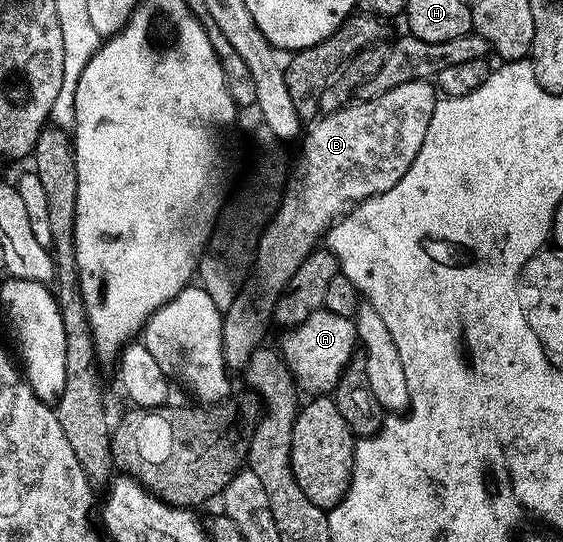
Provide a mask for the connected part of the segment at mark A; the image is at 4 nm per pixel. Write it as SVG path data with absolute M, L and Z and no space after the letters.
M318 309L305 323L288 328L283 337L281 356L287 362L292 377L311 395L327 395L341 379L351 356L357 352L355 323L352 318L333 315L328 309Z

